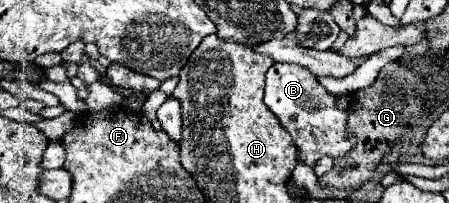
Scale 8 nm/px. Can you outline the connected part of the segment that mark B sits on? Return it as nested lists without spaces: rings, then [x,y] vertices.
[[[282,62],[272,64],[266,76],[264,104],[286,128],[296,148],[298,162],[304,162],[306,166],[316,166],[316,162],[324,156],[334,160],[344,158],[356,144],[356,136],[348,126],[348,112],[336,106],[336,96],[326,92],[308,68]]]

